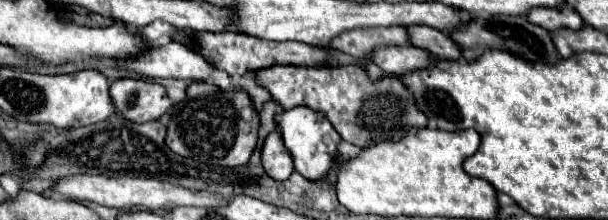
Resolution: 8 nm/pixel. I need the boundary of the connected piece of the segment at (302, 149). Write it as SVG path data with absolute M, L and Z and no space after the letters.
M299 105L287 111L279 111L275 115L275 123L277 123L277 131L283 137L287 151L293 157L295 171L299 171L307 179L321 179L329 171L331 159L337 157L337 143L341 141L337 131L331 127L329 119L321 111L313 111L309 107Z

